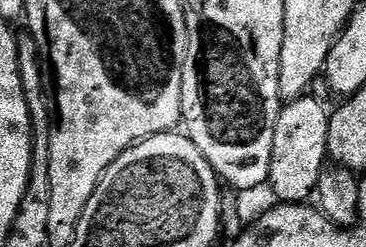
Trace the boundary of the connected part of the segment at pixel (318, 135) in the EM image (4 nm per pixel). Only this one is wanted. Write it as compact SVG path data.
M314 94L302 95L299 99L284 102L279 109L277 125L273 129L273 157L269 165L269 188L276 195L279 203L302 203L308 202L307 198L315 195L315 186L328 162L327 138L329 137L329 111L323 108L319 99L314 99Z

